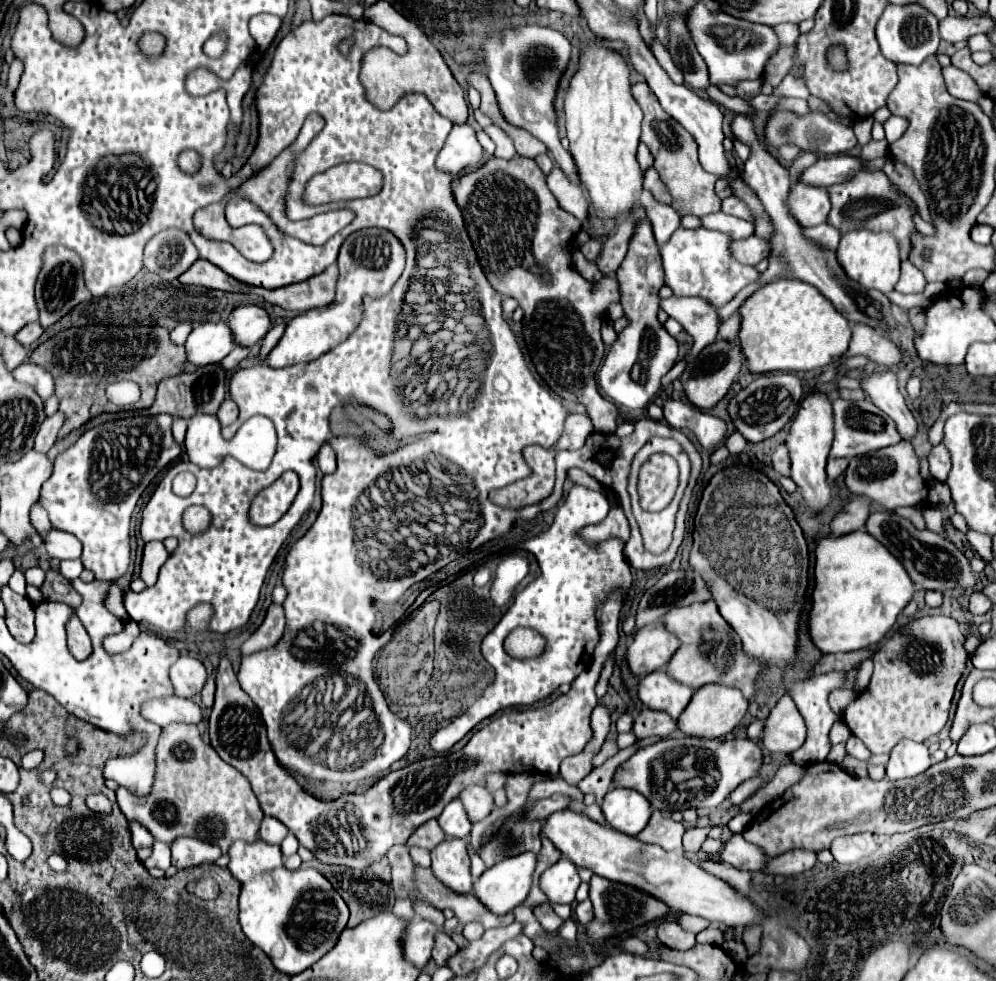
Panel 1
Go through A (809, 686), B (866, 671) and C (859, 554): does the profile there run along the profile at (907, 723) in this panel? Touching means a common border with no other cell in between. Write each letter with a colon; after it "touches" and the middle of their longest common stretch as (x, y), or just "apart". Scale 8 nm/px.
A: touches (829, 671)
B: touches (871, 673)
C: touches (847, 652)

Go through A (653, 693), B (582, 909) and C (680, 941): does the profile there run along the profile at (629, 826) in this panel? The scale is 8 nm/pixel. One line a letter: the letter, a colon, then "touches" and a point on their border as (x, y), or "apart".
A: apart
B: apart
C: apart

